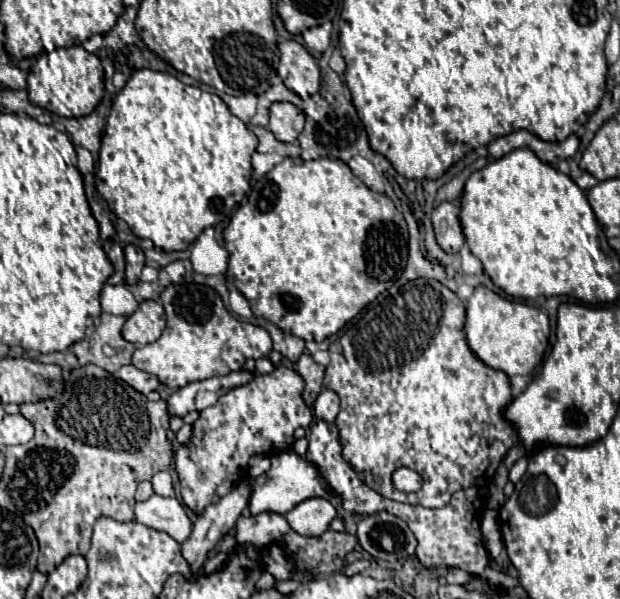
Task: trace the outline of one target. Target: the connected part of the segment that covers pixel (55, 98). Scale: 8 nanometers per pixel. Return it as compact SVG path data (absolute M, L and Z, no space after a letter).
M82 46L58 48L52 54L42 54L28 74L30 102L58 116L82 118L94 112L104 94L104 70L100 60Z

